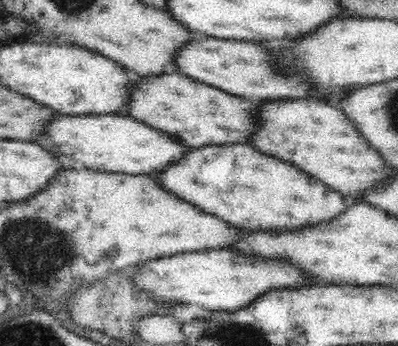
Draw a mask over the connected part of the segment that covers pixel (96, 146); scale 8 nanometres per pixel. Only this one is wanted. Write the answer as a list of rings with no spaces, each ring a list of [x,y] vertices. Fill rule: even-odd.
[[[56,114],[52,122],[48,122],[48,128],[44,135],[54,144],[50,151],[54,154],[57,150],[60,154],[70,156],[83,168],[96,170],[98,172],[120,172],[134,176],[152,175],[156,170],[164,170],[168,166],[174,166],[190,147],[178,141],[176,137],[168,135],[158,129],[138,121],[132,117],[112,114],[86,114],[86,115],[65,115]]]

